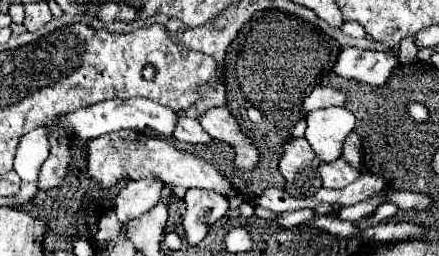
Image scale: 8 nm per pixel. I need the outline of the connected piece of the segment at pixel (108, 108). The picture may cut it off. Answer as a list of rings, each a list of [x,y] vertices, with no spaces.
[[[134,97],[134,99],[110,99],[110,101],[102,101],[102,103],[94,103],[90,107],[82,107],[78,111],[72,113],[64,113],[56,119],[56,127],[60,131],[68,131],[72,133],[76,139],[94,139],[98,135],[106,135],[112,131],[120,131],[120,129],[136,129],[136,131],[144,131],[144,129],[154,129],[160,135],[172,135],[176,123],[176,113],[168,107],[162,107],[150,99],[142,99],[142,97]]]

